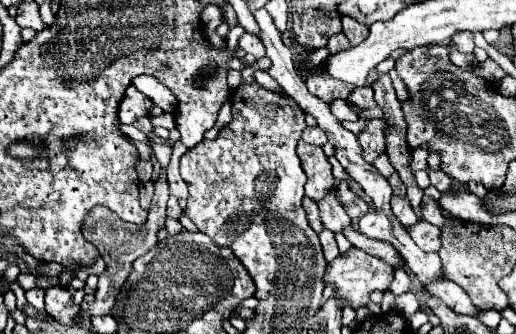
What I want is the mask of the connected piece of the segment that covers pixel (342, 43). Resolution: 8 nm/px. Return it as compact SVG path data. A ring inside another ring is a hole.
M336 33L336 35L332 35L332 37L328 39L328 43L326 43L326 49L330 51L330 55L336 55L338 51L350 49L350 41L348 41L348 37L346 37L344 33Z

